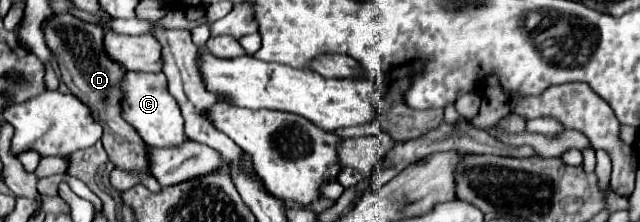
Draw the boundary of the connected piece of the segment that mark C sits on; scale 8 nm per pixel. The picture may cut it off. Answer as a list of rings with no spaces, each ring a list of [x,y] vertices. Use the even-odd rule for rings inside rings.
[[[130,71],[126,75],[126,81],[122,81],[122,89],[126,93],[126,105],[122,105],[126,121],[138,129],[140,137],[150,147],[160,149],[174,149],[188,141],[184,131],[184,117],[174,101],[174,97],[168,93],[166,77],[162,73],[142,73],[142,71]]]

